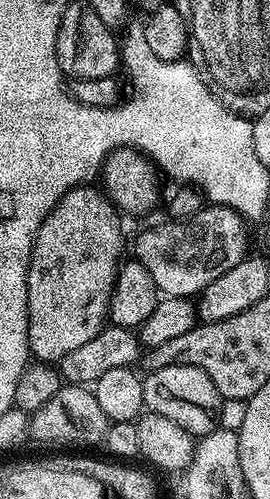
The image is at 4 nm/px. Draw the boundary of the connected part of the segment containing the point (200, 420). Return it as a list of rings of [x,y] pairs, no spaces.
[[[167,366],[151,371],[144,378],[144,404],[151,413],[174,420],[187,434],[203,436],[217,429],[222,399],[218,388],[214,388],[214,380],[202,368]]]

